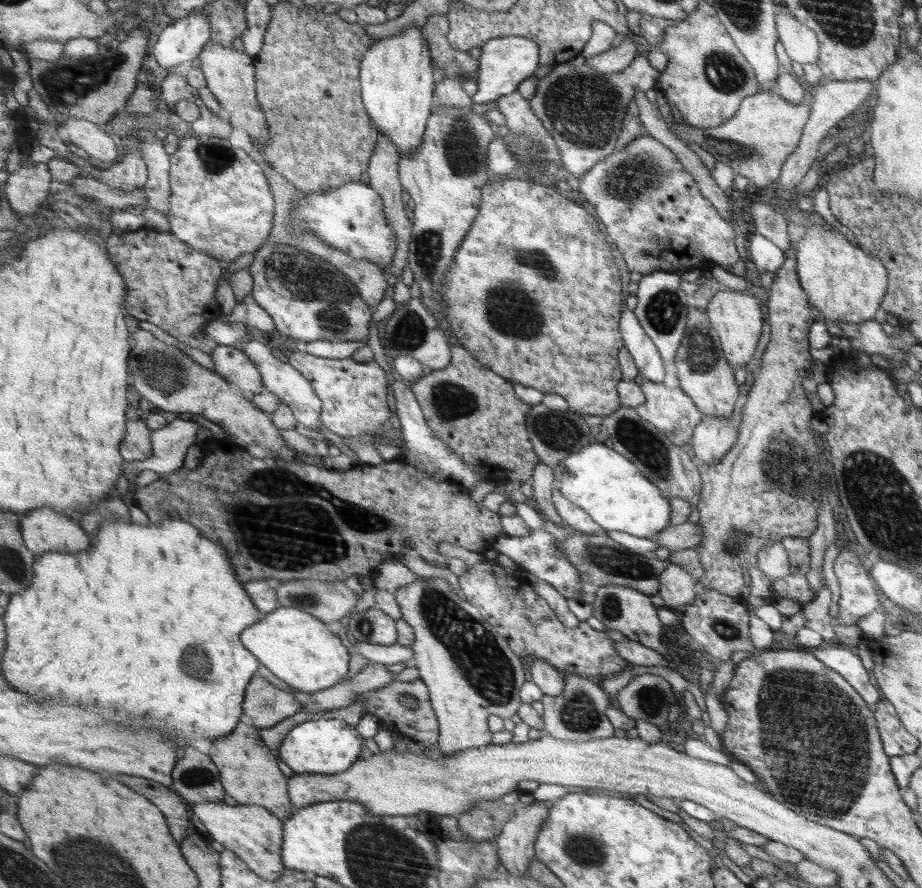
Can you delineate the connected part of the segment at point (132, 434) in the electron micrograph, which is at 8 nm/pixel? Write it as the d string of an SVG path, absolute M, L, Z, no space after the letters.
M145 418L129 420L127 438L121 447L126 461L140 461L154 454L153 432Z

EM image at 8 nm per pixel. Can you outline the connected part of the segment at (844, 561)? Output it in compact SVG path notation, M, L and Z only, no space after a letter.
M839 544L840 554L834 561L834 572L840 584L840 599L838 601L839 612L834 618L834 623L842 624L842 626L858 625L862 618L866 618L874 612L881 602L878 602L878 594L874 588L874 580L866 574L866 570L862 568L862 564L858 564L856 554L848 548L844 548L844 544Z

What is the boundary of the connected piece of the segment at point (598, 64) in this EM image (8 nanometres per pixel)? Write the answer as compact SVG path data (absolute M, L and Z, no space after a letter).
M625 39L619 46L587 59L586 63L604 76L609 76L620 74L635 60L636 56L639 56L636 45L630 39Z

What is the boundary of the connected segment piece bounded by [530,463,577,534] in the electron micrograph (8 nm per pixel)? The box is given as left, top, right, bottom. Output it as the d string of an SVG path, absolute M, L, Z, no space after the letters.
M540 463L535 466L534 473L531 474L530 478L534 499L537 502L537 507L544 515L548 516L548 520L551 520L559 527L564 527L570 534L575 534L577 531L567 526L553 505L551 494L554 489L552 486L554 477L553 467L550 465Z

